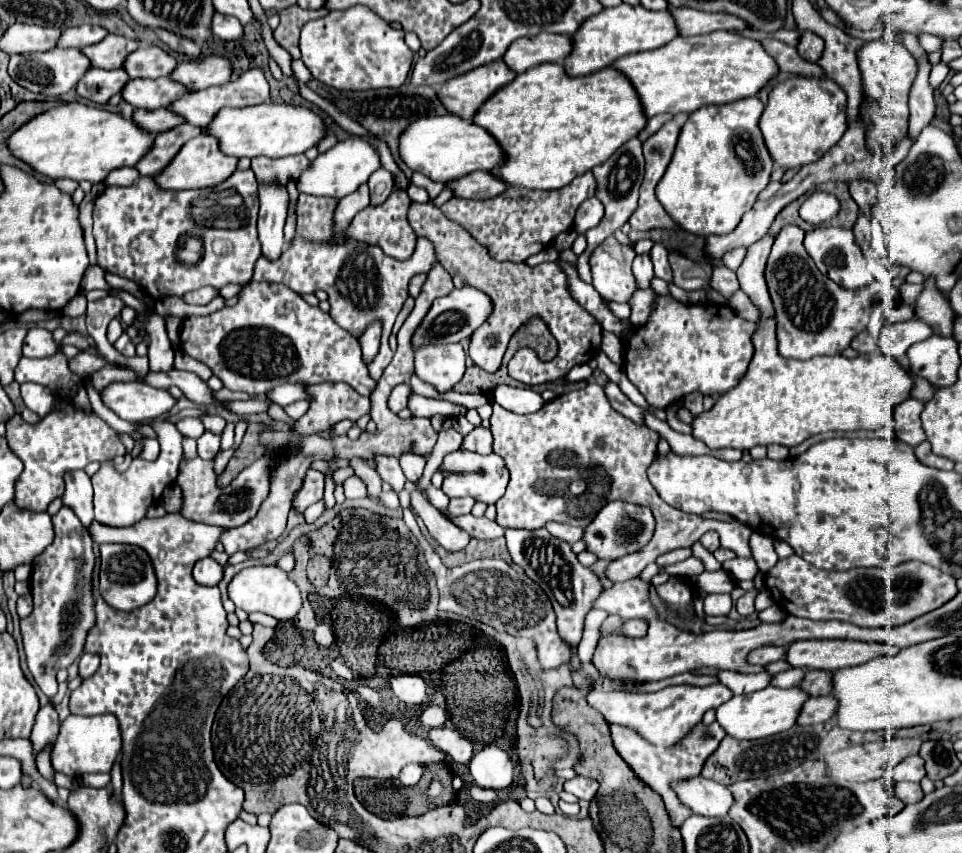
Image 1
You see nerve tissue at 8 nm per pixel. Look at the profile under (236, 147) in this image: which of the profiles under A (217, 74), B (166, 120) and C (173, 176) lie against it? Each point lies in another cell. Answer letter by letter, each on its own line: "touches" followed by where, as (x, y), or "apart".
A: apart
B: apart
C: touches (220, 147)

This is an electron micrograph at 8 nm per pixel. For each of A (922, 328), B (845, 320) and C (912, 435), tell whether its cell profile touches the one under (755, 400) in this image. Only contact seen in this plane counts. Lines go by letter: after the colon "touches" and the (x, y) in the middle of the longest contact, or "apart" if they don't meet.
A: touches (890, 356)
B: touches (776, 321)
C: touches (900, 403)

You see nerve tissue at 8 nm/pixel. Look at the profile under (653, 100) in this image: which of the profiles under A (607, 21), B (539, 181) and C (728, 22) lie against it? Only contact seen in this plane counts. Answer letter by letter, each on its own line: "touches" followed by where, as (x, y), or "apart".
A: touches (644, 51)
B: touches (634, 88)
C: touches (708, 33)

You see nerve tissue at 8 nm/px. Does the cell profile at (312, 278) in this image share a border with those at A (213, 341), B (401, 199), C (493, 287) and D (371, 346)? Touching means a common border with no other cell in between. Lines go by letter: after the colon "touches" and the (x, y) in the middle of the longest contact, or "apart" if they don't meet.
A: touches (278, 283)
B: touches (380, 248)
C: touches (433, 245)
D: touches (379, 338)

